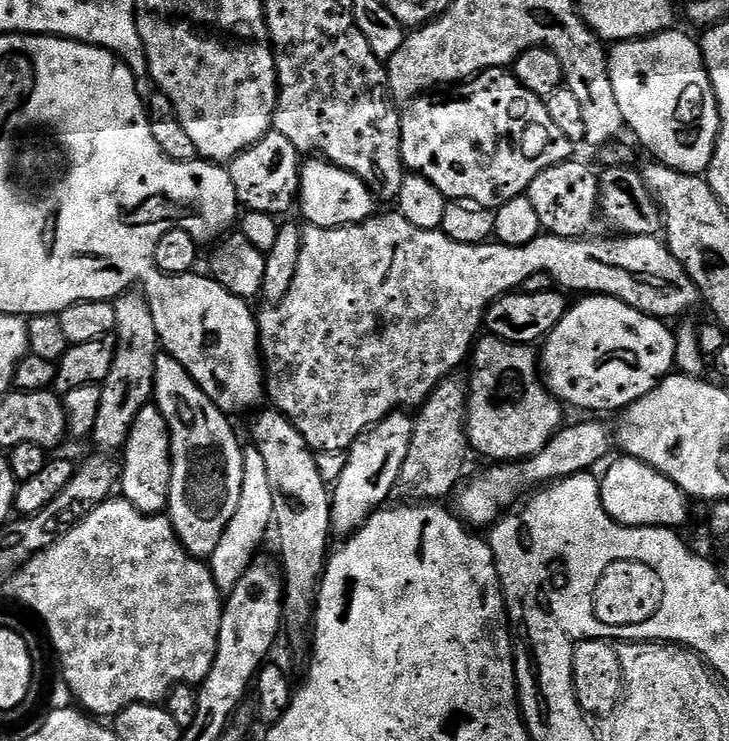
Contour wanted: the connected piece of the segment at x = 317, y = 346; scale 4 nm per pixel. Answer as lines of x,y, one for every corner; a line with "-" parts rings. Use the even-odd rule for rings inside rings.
392,210
389,216
373,214
368,220
360,224
351,224
345,228
313,228
305,227
300,233
300,253
298,254
298,270
294,270
294,282
290,291
282,297
277,304
265,307
265,312
259,313
256,330
258,333
258,351
262,357
264,370
264,383
266,396
271,407
287,418
306,438
306,442
316,452
343,452
356,441
368,428
373,428
382,418
397,410
416,410
428,399
436,387
442,381
449,379
452,372
460,363
462,365
469,359
473,345
482,332
482,321
488,313
488,307
499,296
507,296
515,293
526,278
534,278
534,274
546,274
551,278
553,285
561,289
569,288
576,294
595,294
597,296
612,296
615,300
621,300
644,312
647,316
657,318
669,318
668,316
680,316
688,312
697,303
701,303
700,291
696,288
686,270
674,258
674,254
668,249
667,243
656,236
626,236
621,235
620,240
592,240
593,238
562,238
561,236
549,236
541,234
535,236
530,242
522,246
510,246
499,242
485,242
483,244
463,244
454,242
445,232
439,230
422,230
400,215
399,211

